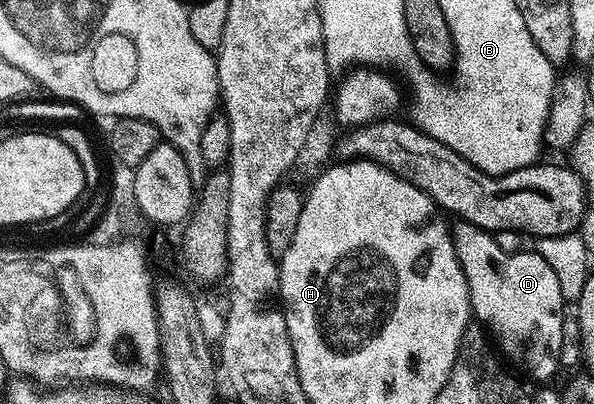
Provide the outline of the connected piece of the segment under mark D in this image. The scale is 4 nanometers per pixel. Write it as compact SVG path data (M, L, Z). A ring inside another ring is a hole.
M463 220L456 224L451 229L453 246L467 279L472 316L494 338L497 336L505 341L500 352L506 358L509 356L519 368L526 369L535 380L541 381L537 383L548 382L545 380L557 373L557 356L565 341L567 302L560 294L555 271L536 251L508 253L486 229Z

